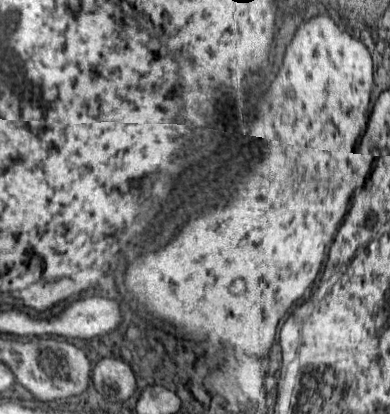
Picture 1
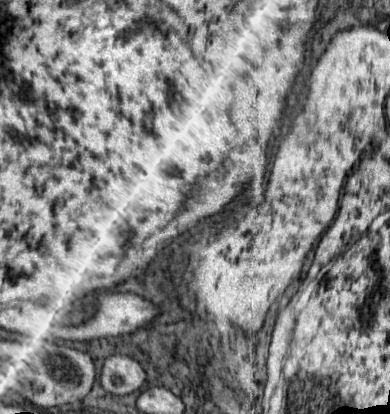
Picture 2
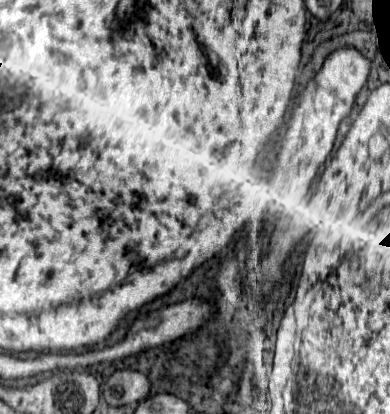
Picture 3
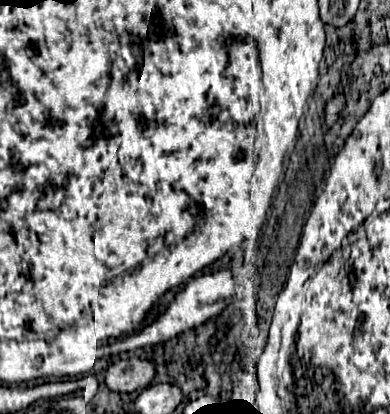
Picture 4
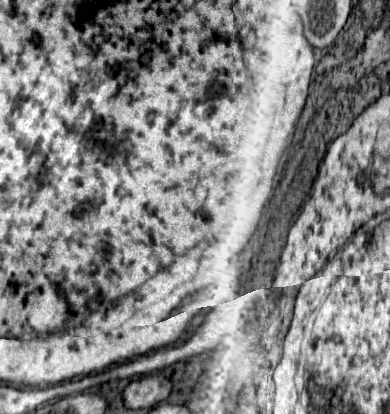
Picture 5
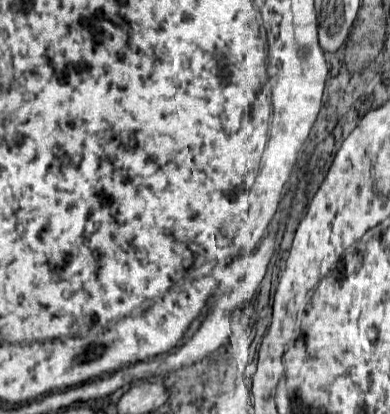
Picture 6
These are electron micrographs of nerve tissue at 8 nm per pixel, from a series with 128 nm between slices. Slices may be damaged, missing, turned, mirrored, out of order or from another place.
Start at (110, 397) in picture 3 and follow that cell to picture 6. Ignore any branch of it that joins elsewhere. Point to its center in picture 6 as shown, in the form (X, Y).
(145, 397)

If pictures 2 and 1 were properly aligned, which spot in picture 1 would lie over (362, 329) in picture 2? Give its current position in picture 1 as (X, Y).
(373, 335)

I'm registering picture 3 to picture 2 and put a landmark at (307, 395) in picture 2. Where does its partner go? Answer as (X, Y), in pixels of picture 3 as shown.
(312, 398)

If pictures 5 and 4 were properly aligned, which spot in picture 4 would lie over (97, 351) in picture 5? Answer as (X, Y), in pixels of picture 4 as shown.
(82, 360)

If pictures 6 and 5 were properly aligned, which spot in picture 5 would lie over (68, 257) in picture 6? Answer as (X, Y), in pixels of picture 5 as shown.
(48, 256)

